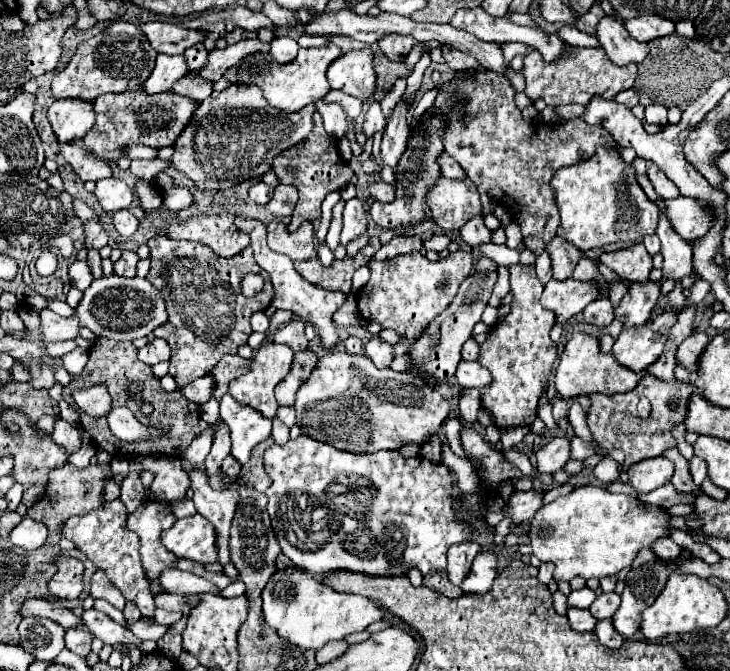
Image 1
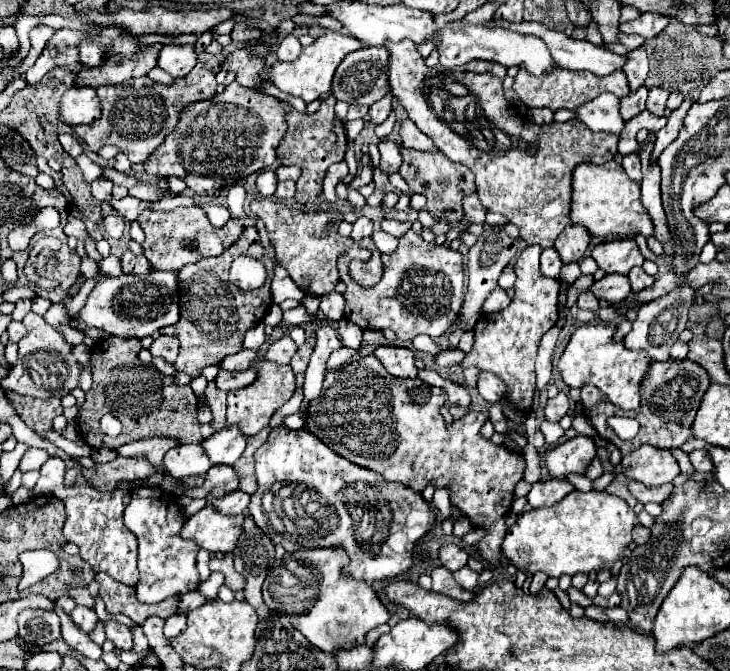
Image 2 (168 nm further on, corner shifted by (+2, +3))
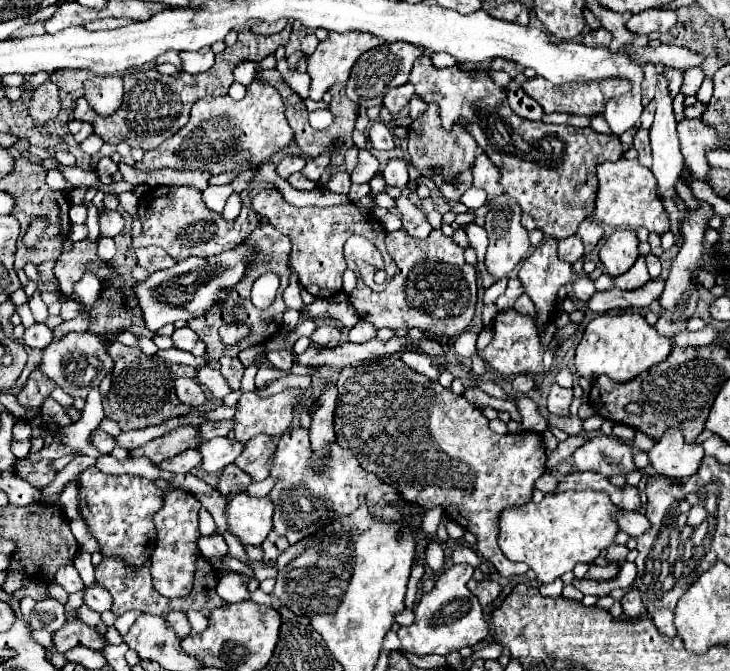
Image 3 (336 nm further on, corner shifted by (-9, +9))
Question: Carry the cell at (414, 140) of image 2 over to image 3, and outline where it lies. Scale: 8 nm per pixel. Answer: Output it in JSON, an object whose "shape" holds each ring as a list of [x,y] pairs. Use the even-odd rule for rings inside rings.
{"shape":[[[413,96],[411,102],[409,102],[409,108],[411,108],[411,110],[409,110],[409,116],[411,116],[413,120],[417,120],[417,118],[427,110],[427,104],[425,104],[419,96]]]}

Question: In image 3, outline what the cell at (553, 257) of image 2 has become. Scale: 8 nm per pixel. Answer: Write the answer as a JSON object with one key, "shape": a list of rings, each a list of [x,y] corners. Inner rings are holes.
{"shape":[[[571,236],[571,238],[565,238],[565,240],[559,240],[559,248],[557,248],[557,254],[561,260],[567,260],[567,262],[575,262],[583,256],[583,242],[577,238],[577,236]]]}

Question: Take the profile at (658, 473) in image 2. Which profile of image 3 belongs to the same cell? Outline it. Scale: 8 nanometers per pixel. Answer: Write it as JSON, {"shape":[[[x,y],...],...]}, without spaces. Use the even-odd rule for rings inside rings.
{"shape":[[[679,430],[665,432],[649,450],[649,462],[657,474],[669,478],[693,476],[703,460],[701,444],[687,444]]]}

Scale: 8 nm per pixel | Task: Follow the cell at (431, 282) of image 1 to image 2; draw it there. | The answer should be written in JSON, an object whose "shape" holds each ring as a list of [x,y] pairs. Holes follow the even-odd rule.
{"shape":[[[408,230],[398,238],[398,248],[392,254],[382,254],[384,276],[372,290],[362,290],[350,280],[348,264],[354,258],[358,258],[356,248],[342,252],[338,258],[338,274],[346,284],[344,318],[362,330],[390,328],[400,340],[412,340],[418,334],[440,338],[452,328],[464,302],[464,264],[460,252],[428,244],[414,230]]]}

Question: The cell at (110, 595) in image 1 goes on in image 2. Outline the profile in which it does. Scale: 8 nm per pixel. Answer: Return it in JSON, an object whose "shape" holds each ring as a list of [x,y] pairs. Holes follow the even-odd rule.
{"shape":[[[96,574],[96,582],[100,584],[100,596],[106,602],[106,610],[110,614],[126,614],[138,626],[142,626],[146,618],[154,614],[160,618],[168,618],[178,610],[180,596],[172,596],[160,604],[140,604],[132,586],[124,586],[112,580],[108,574]]]}

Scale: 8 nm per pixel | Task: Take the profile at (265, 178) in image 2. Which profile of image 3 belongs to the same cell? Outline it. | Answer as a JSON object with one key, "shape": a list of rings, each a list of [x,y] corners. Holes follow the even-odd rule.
{"shape":[[[287,156],[287,158],[283,158],[283,160],[279,162],[277,174],[279,174],[283,180],[287,180],[291,174],[299,172],[303,166],[305,166],[305,158],[299,158],[299,156]]]}

